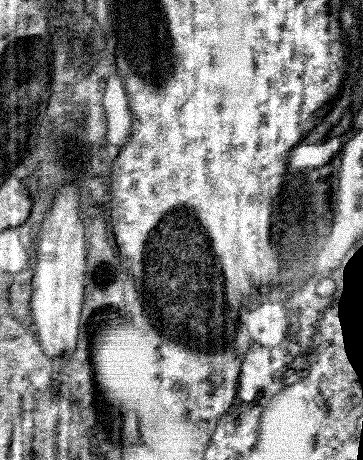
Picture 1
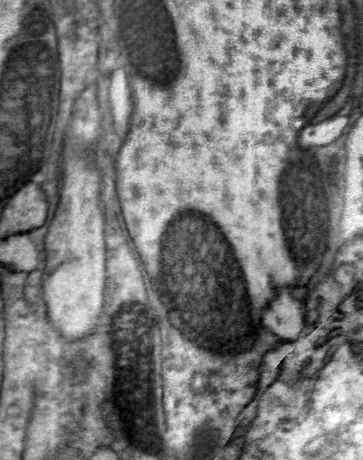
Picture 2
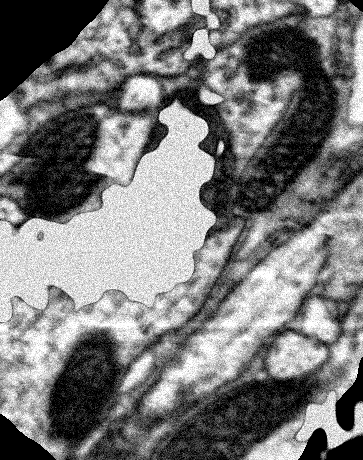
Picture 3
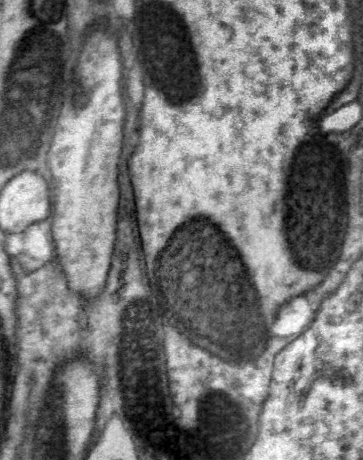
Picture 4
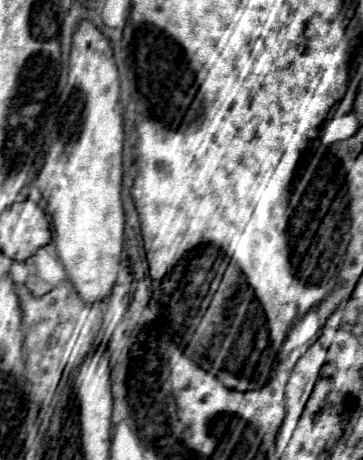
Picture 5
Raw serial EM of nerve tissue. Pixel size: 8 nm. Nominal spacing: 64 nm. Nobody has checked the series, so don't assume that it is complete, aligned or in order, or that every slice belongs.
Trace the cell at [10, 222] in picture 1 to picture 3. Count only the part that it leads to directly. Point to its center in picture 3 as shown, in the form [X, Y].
[291, 354]

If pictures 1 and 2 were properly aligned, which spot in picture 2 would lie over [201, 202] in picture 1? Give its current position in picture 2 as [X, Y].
[213, 194]

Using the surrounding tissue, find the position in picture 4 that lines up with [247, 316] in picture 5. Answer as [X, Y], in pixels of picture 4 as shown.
[239, 299]

